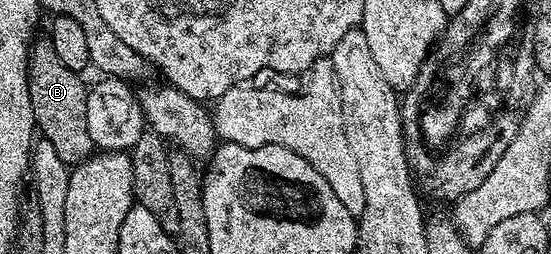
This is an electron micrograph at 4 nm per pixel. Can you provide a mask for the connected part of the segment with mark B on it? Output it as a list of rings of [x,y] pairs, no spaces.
[[[33,40],[28,51],[30,107],[34,111],[39,136],[52,144],[54,151],[58,151],[59,157],[69,167],[79,165],[94,152],[89,128],[86,125],[86,101],[89,86],[84,85],[84,79],[81,74],[70,71],[70,67],[62,64],[62,59],[58,59],[51,40]]]

